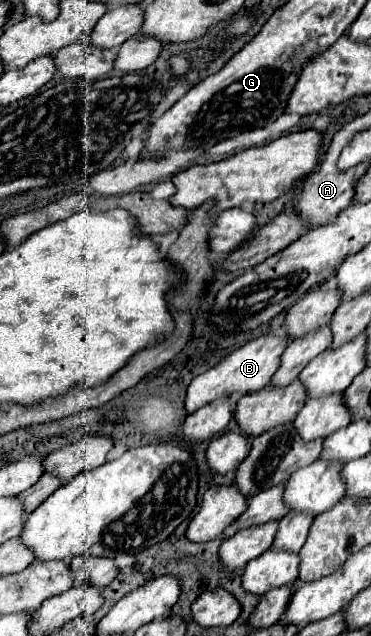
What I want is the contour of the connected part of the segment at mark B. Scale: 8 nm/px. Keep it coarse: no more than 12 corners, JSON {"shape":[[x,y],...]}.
{"shape":[[266,334],[196,376],[186,412],[262,390],[288,340]]}

